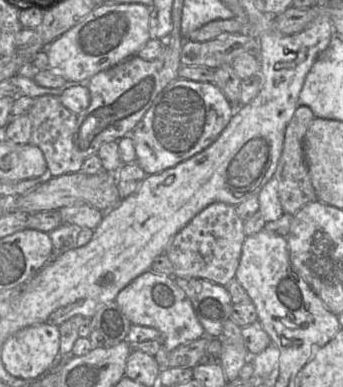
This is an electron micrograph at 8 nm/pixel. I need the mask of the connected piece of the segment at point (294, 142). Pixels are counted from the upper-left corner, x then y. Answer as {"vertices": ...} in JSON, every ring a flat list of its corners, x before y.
{"vertices":[[299,105,286,127,282,154,274,173,278,197,284,213,295,215,304,205,316,200,304,153,304,137,314,118,311,108]]}

